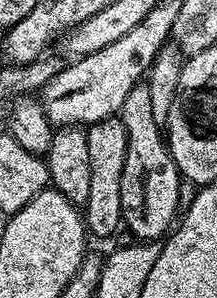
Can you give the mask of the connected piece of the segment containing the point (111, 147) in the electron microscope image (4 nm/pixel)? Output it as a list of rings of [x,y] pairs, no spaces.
[[[119,116],[107,117],[87,126],[86,143],[90,150],[90,195],[82,206],[84,228],[96,237],[112,239],[124,225],[122,215],[122,167],[126,167],[126,127]]]

